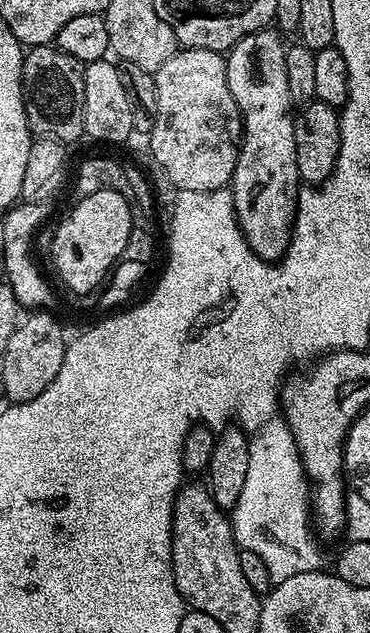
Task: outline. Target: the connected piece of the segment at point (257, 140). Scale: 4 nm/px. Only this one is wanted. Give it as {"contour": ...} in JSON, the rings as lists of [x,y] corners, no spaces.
{"contour":[[[275,28],[258,30],[245,36],[239,43],[231,47],[226,55],[227,79],[229,92],[233,92],[233,100],[243,118],[243,137],[239,143],[239,155],[235,171],[229,183],[229,189],[235,205],[235,219],[252,252],[265,262],[272,264],[282,259],[287,245],[291,243],[291,235],[295,224],[295,211],[299,200],[301,179],[297,172],[297,148],[295,147],[295,119],[291,114],[293,103],[289,96],[289,79],[285,76],[285,42],[282,42],[280,31]]]}

